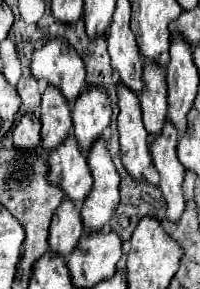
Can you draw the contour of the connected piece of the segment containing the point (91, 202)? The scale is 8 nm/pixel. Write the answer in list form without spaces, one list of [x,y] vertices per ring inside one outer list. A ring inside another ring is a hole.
[[[105,138],[95,142],[95,146],[91,146],[91,150],[87,152],[87,162],[89,162],[95,182],[93,182],[91,194],[87,194],[83,202],[81,216],[89,232],[99,232],[109,226],[109,220],[115,214],[115,208],[119,204],[121,178],[105,146]]]

